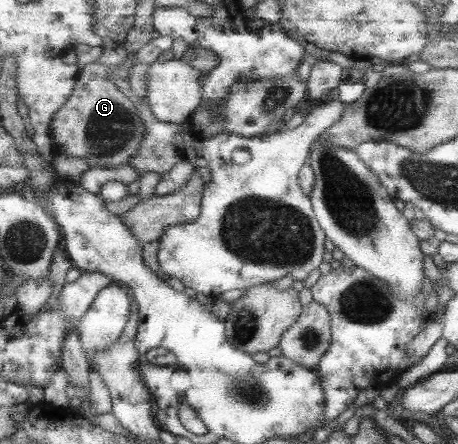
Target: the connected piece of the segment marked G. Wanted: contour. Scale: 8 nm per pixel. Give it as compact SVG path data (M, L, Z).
M89 63L78 73L76 90L67 103L54 115L52 129L54 151L57 156L69 156L89 160L95 168L118 168L130 162L137 153L145 135L138 104L116 82L115 65Z

